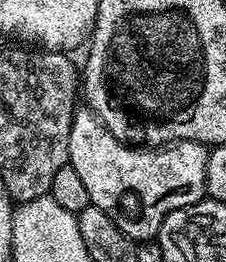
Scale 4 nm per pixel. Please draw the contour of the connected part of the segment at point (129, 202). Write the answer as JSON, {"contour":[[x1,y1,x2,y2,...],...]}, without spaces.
{"contour":[[87,108,77,109,70,128,68,161,86,183,93,206,102,208,133,242,153,241,170,212,205,197,208,150,202,142,173,142,163,148,127,146]]}

